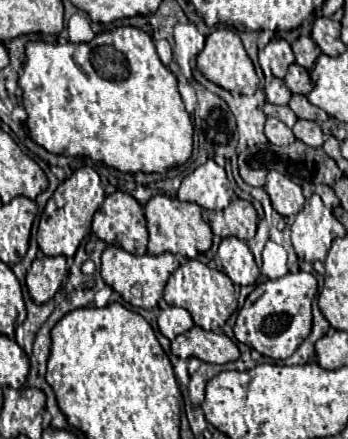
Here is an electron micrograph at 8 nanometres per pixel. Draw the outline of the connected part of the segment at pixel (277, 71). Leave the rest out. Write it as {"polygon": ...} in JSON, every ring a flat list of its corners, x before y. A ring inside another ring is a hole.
{"polygon":[[274,38,260,52,260,66,266,76,284,78,288,66,294,62,294,54,290,44,284,38]]}

